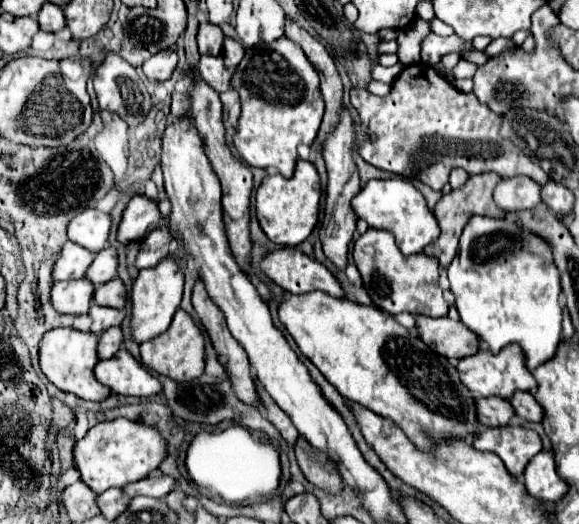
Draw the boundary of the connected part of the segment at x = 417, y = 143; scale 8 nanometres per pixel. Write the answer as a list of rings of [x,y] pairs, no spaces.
[[[422,63],[404,67],[404,71],[392,83],[392,89],[386,97],[374,97],[366,89],[352,87],[350,101],[352,101],[352,107],[358,111],[362,131],[366,133],[366,141],[358,145],[358,155],[366,163],[378,169],[396,173],[406,179],[418,179],[436,191],[440,191],[448,183],[448,175],[456,167],[462,167],[470,175],[486,173],[486,171],[494,171],[500,177],[526,175],[540,185],[550,179],[538,165],[532,165],[532,161],[528,161],[528,157],[524,157],[524,153],[520,153],[516,145],[512,145],[510,141],[504,141],[498,135],[500,115],[488,109],[488,105],[480,103],[474,93],[460,93],[434,67],[432,67],[432,75],[430,75],[430,69]]]

